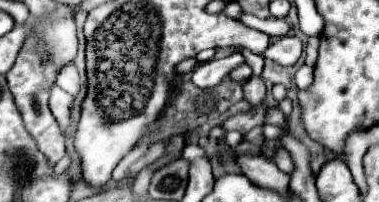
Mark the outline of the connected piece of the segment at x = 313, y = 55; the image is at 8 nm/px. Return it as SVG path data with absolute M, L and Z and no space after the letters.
M308 38L308 44L306 44L306 64L308 66L316 66L316 58L318 58L318 38Z

